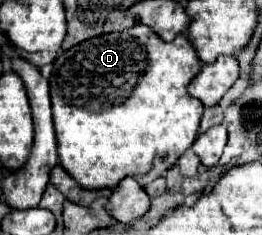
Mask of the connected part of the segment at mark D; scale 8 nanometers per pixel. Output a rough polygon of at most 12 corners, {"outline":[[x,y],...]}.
{"outline":[[145,24],[49,78],[59,164],[141,186],[197,140],[201,60]]}

